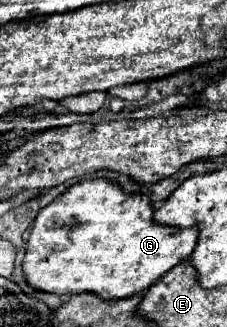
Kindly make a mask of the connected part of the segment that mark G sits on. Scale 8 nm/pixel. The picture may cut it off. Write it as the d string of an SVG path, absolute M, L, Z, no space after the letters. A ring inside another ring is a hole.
M106 179L74 183L46 205L32 223L22 273L26 283L44 293L94 293L106 301L144 293L166 271L188 259L198 229L156 225L146 195L128 195Z

